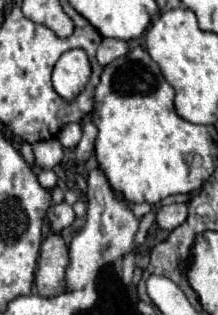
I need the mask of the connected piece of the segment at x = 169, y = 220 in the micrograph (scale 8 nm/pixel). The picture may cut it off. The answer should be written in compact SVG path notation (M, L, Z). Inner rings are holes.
M166 204L156 210L156 224L160 230L174 230L186 220L186 204Z

